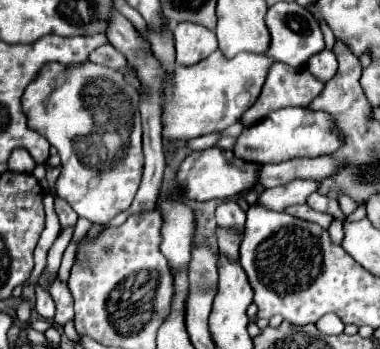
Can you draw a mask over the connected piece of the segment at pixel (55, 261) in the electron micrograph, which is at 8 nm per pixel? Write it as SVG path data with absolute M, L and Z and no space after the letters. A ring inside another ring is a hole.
M70 226L62 230L47 253L46 265L38 281L39 285L47 291L52 277L60 267L63 253L72 238L73 229L74 227Z

